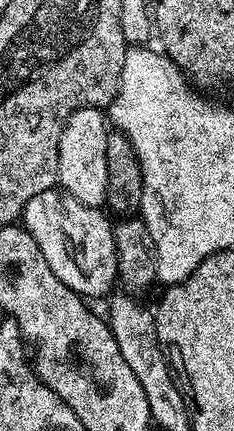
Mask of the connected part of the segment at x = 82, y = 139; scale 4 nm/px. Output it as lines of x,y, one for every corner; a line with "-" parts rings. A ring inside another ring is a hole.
76,108
67,118
67,122
63,126
63,134
59,138
57,178
60,187
79,202
83,202
92,208
101,208
105,204
105,195
107,194
107,138
110,131
111,128
107,123
106,113
102,109

